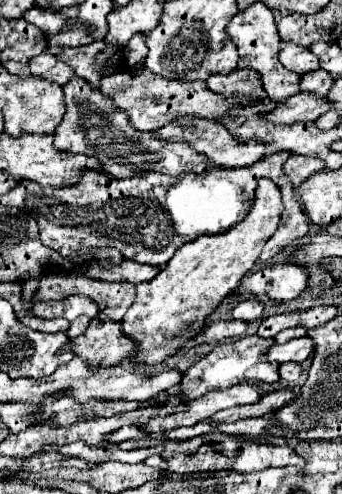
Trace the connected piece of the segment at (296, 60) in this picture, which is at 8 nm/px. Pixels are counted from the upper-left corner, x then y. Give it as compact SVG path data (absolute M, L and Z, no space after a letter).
M282 40L280 42L280 54L278 54L280 62L284 68L296 72L296 74L306 74L310 70L318 70L320 68L320 62L318 58L308 50L308 48L302 48L290 40Z

